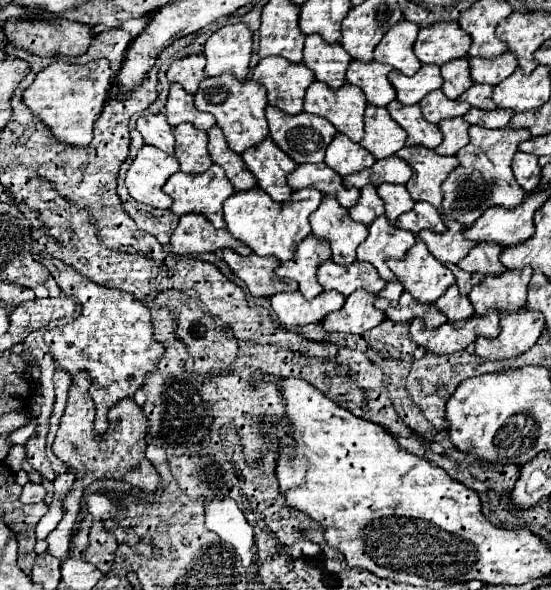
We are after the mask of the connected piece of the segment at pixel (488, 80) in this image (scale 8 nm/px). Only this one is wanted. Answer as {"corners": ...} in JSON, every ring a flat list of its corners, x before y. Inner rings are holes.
{"corners":[[506,51,494,59,480,59,480,57,470,57,470,77,474,83,486,83,486,85,498,85,504,81,508,75,512,75,518,67,516,57]]}

